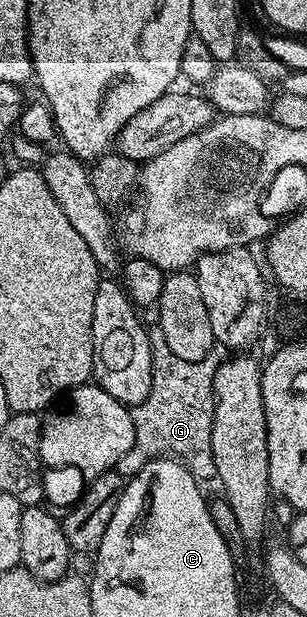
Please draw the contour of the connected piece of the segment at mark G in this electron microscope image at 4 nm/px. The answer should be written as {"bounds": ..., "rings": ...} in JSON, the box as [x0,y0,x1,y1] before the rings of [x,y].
{"bounds":[117,326,228,482],"rings":[[[157,326],[147,328],[151,343],[151,389],[145,402],[134,405],[135,441],[117,465],[125,478],[135,476],[151,460],[178,458],[200,482],[214,481],[217,462],[213,458],[213,410],[215,409],[215,371],[228,359],[228,349],[215,344],[205,358],[197,362],[185,362],[177,358],[165,342],[165,334]]]}

